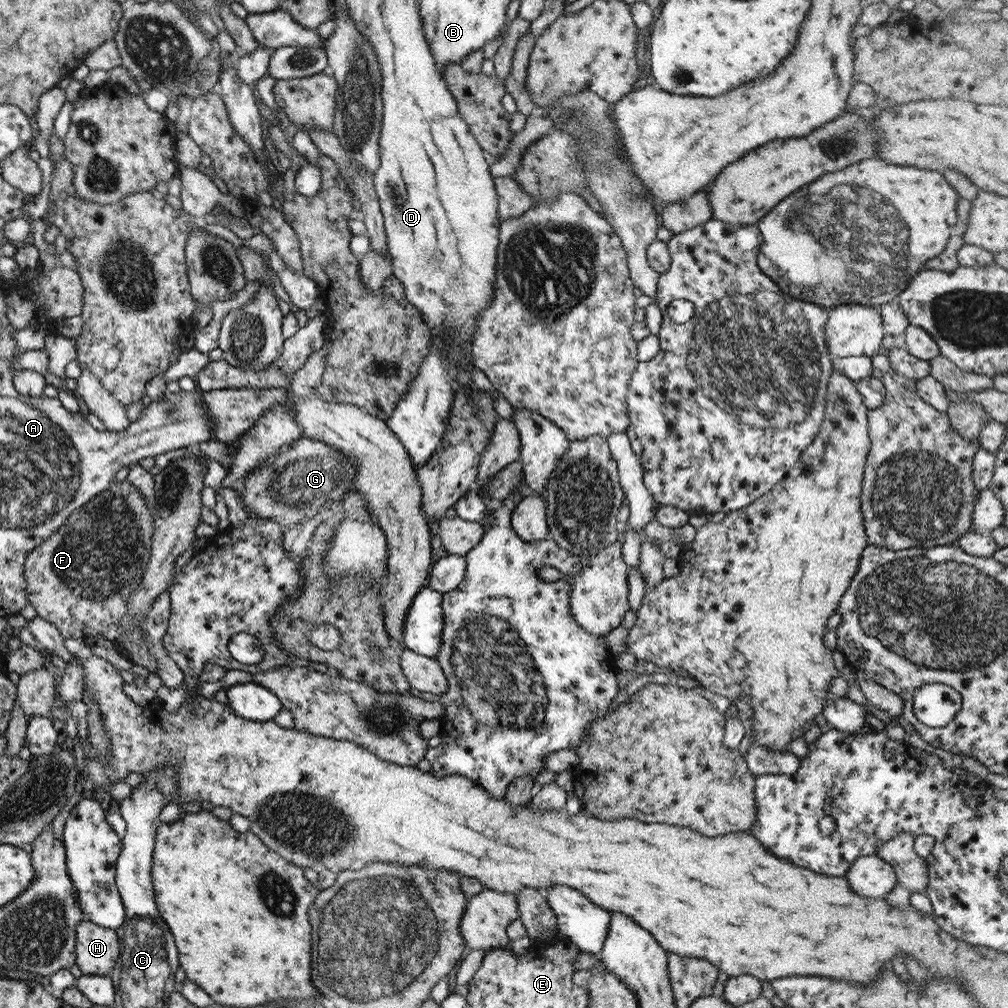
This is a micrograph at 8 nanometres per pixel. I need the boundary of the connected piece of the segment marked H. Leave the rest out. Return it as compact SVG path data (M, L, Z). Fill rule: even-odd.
M89 920L75 927L74 959L83 975L108 976L119 956L117 932Z

